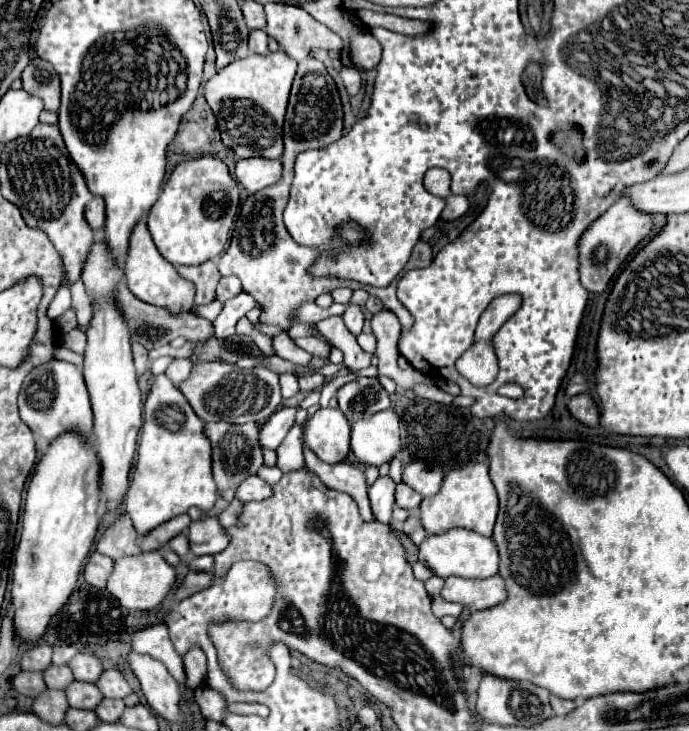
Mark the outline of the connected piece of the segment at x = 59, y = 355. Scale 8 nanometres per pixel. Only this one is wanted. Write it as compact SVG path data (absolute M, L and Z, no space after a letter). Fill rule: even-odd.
M62 346L57 347L56 351L54 352L54 357L56 359L66 360L75 365L83 364L83 356L82 355L76 354Z

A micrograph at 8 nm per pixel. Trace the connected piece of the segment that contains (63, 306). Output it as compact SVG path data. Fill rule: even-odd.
M66 285L60 287L50 303L47 315L50 319L55 320L58 315L62 315L64 311L68 311L71 307L71 294L70 289Z

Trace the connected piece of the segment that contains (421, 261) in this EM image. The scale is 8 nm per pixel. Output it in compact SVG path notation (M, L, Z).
M418 241L416 247L412 249L412 257L408 259L404 271L416 269L416 267L428 267L430 263L432 263L432 249L430 249L430 245L424 243L424 241Z

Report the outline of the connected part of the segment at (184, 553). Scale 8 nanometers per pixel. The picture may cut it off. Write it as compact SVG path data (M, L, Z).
M186 533L176 535L176 537L170 541L170 547L172 547L180 557L184 557L184 559L190 559L190 557L192 557L190 547L188 547L188 537L186 537Z

